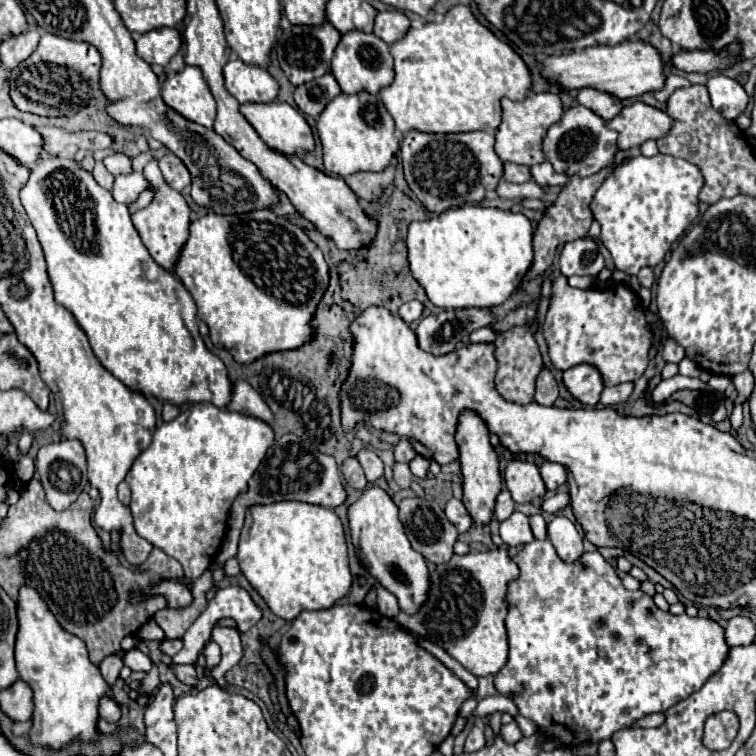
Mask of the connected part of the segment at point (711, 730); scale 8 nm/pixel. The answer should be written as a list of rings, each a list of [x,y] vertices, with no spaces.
[[[717,712],[705,724],[703,744],[711,750],[725,750],[735,740],[739,720],[733,712]]]

